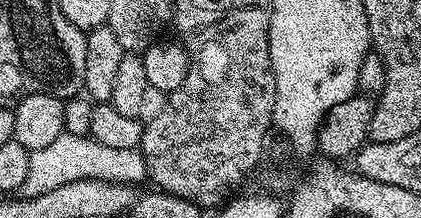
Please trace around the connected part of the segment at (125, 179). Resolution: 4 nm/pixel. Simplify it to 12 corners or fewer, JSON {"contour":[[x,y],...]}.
{"contour":[[63,130],[31,152],[22,196],[81,180],[138,186],[146,163]]}

